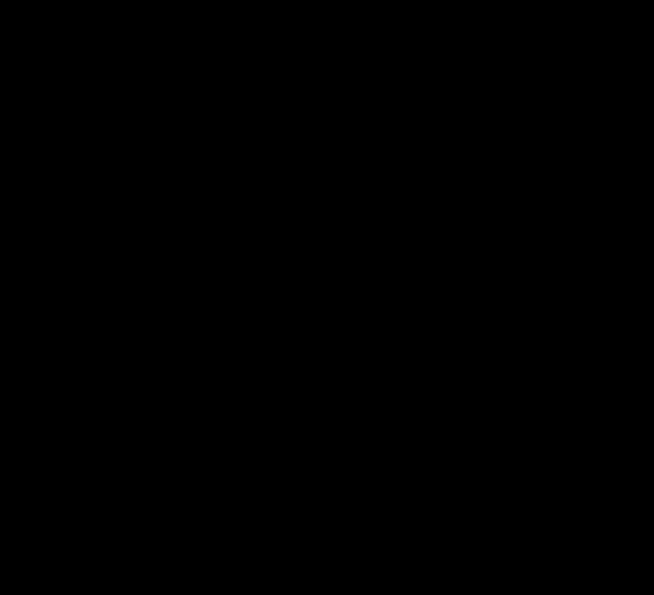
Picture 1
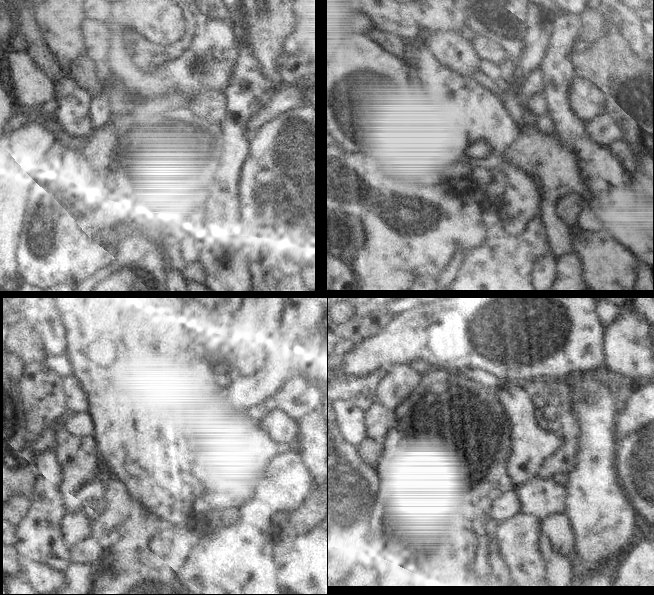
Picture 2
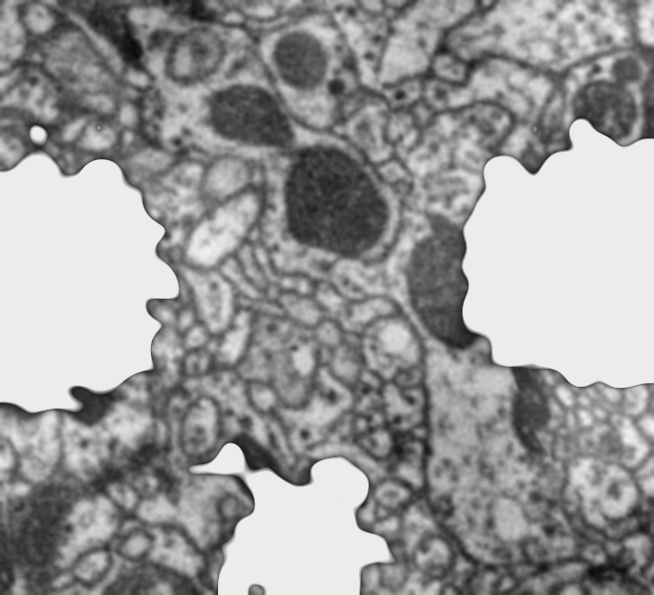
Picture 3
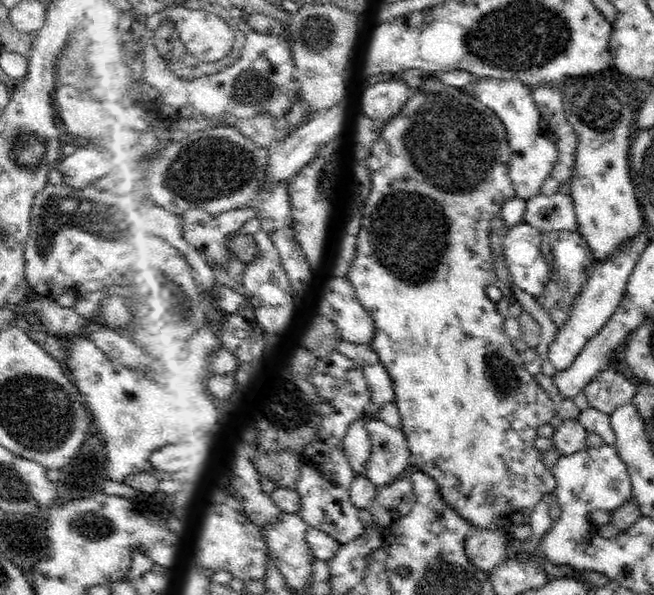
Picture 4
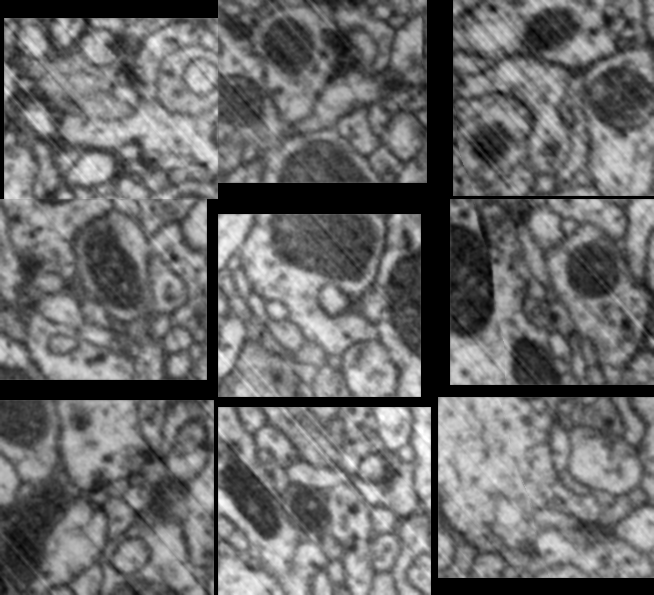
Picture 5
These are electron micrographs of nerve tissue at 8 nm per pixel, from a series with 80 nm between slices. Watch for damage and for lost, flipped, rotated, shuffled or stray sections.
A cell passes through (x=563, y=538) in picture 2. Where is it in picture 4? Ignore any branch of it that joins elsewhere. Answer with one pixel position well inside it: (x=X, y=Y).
(x=574, y=266)

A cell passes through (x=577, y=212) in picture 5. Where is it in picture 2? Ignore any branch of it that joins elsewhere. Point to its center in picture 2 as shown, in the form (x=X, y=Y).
(x=539, y=497)

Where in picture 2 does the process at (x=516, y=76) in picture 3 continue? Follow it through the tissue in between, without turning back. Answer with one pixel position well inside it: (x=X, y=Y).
(x=530, y=446)

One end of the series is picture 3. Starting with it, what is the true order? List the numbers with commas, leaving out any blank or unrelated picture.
3, 5, 4, 2

